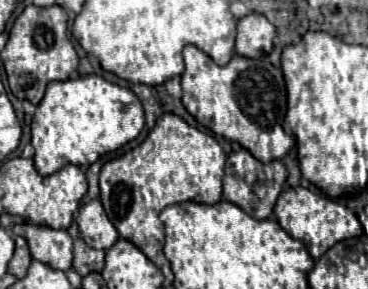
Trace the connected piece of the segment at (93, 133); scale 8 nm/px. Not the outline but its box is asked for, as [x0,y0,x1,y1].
[32,75,144,177]

